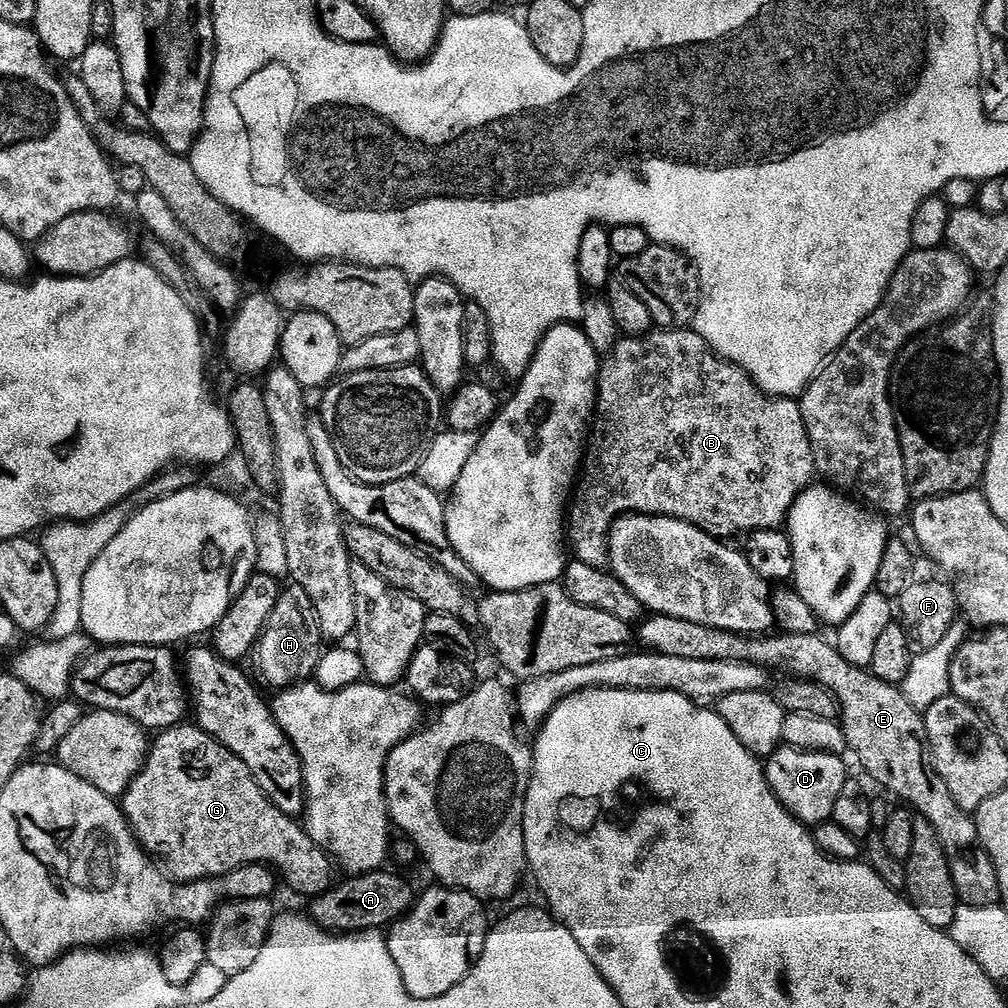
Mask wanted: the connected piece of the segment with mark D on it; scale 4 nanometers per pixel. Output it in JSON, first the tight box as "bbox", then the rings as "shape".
{"bbox":[766,746,850,826],"shape":[[[781,746],[767,757],[766,775],[772,792],[790,815],[805,826],[819,826],[831,821],[834,802],[850,778],[841,757],[827,752],[802,752],[799,748]]]}

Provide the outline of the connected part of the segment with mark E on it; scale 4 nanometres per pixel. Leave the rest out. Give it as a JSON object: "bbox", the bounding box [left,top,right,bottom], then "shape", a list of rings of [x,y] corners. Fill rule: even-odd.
{"bbox":[638,614,1000,908],"shape":[[[659,614],[649,615],[638,628],[639,643],[661,656],[753,664],[769,673],[789,672],[789,677],[812,681],[830,692],[838,705],[838,723],[844,730],[851,755],[860,759],[861,766],[886,791],[913,804],[908,806],[915,809],[923,820],[930,822],[930,826],[934,826],[954,878],[957,901],[970,908],[997,907],[1000,904],[998,874],[992,859],[980,845],[975,819],[963,812],[958,802],[954,802],[954,794],[950,794],[946,782],[942,782],[934,766],[923,715],[910,706],[897,685],[882,682],[868,668],[859,668],[846,662],[835,646],[819,638],[816,634],[764,634],[757,638],[752,634],[698,626],[698,622],[686,622],[686,618]]]}

